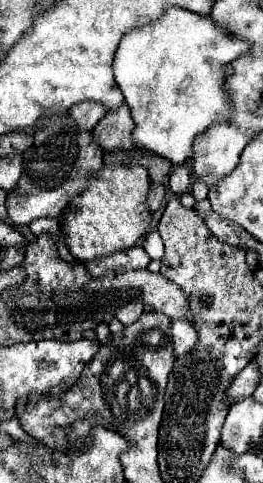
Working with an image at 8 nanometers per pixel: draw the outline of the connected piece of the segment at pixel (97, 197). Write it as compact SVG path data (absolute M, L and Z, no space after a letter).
M108 165L88 177L88 187L72 197L62 213L68 251L80 261L92 261L116 251L126 251L146 237L152 213L146 207L150 181L140 165Z

